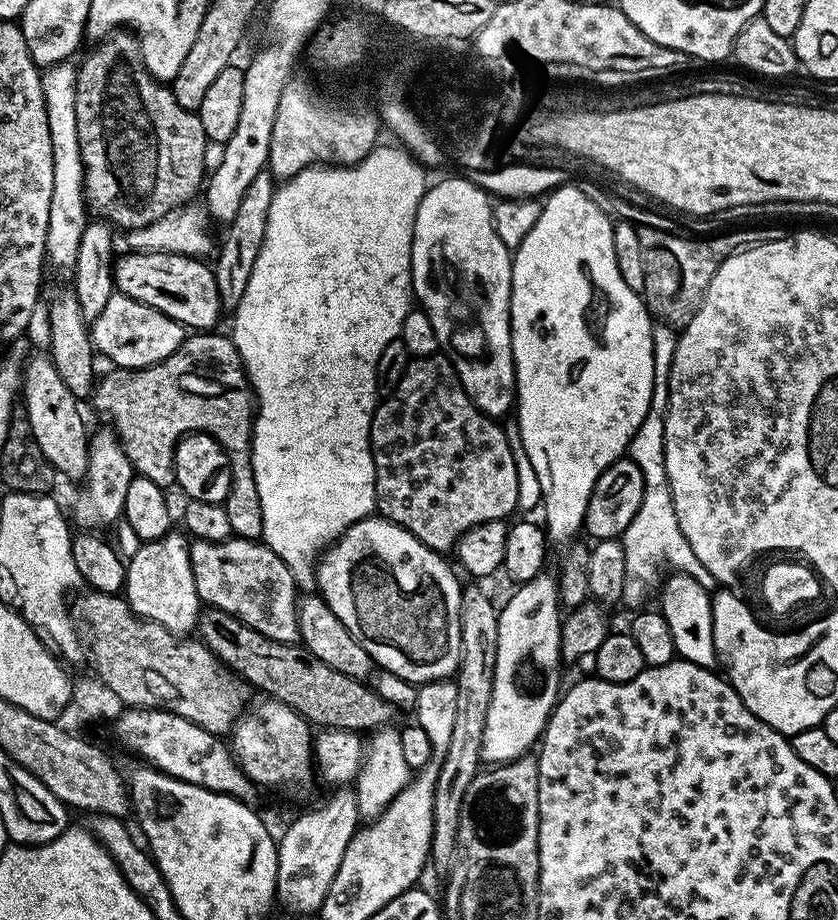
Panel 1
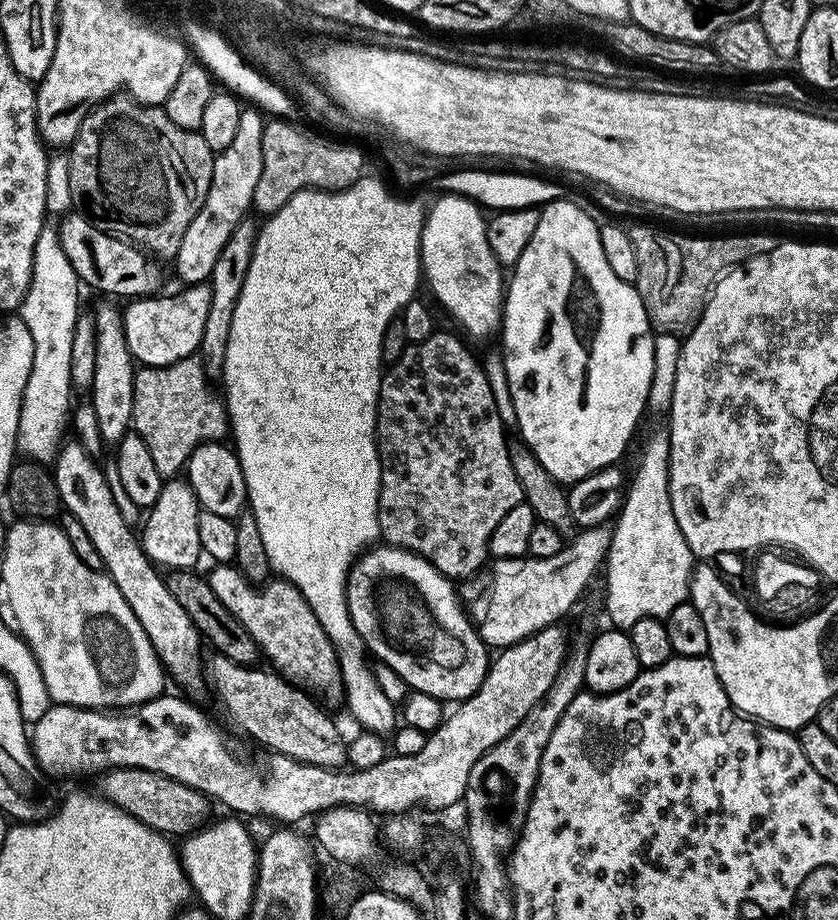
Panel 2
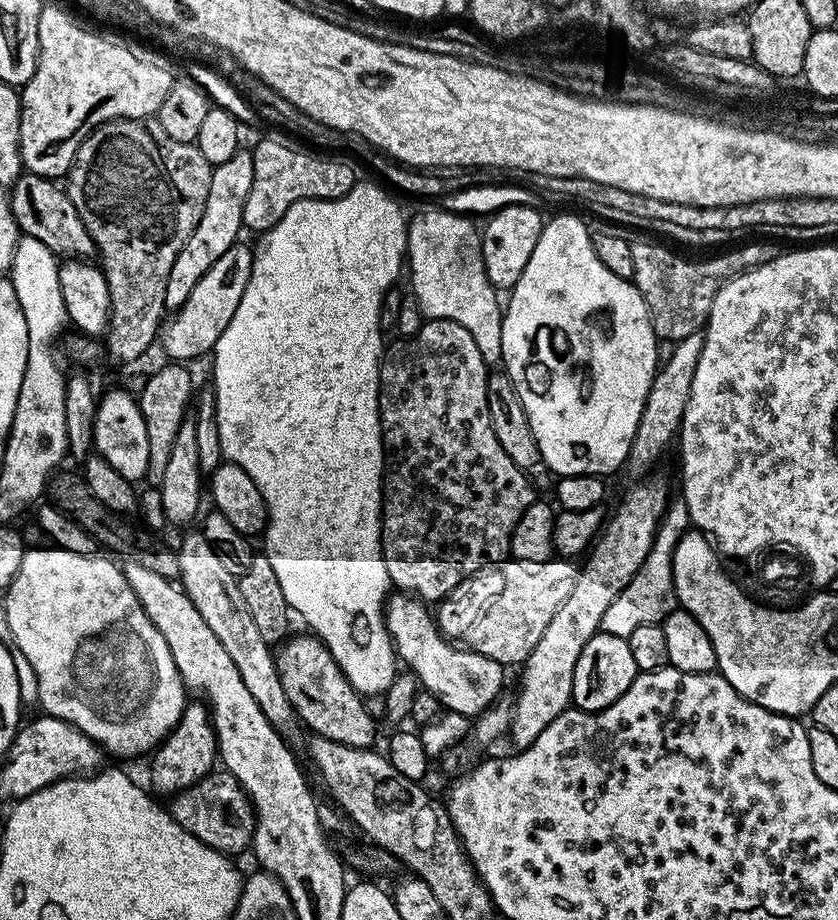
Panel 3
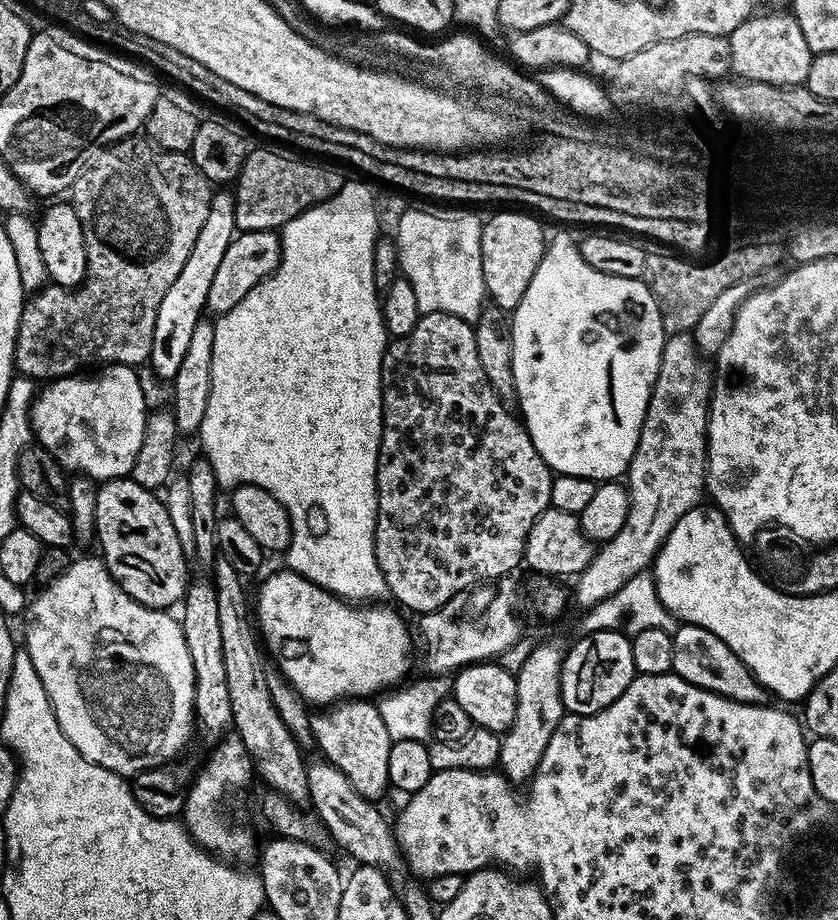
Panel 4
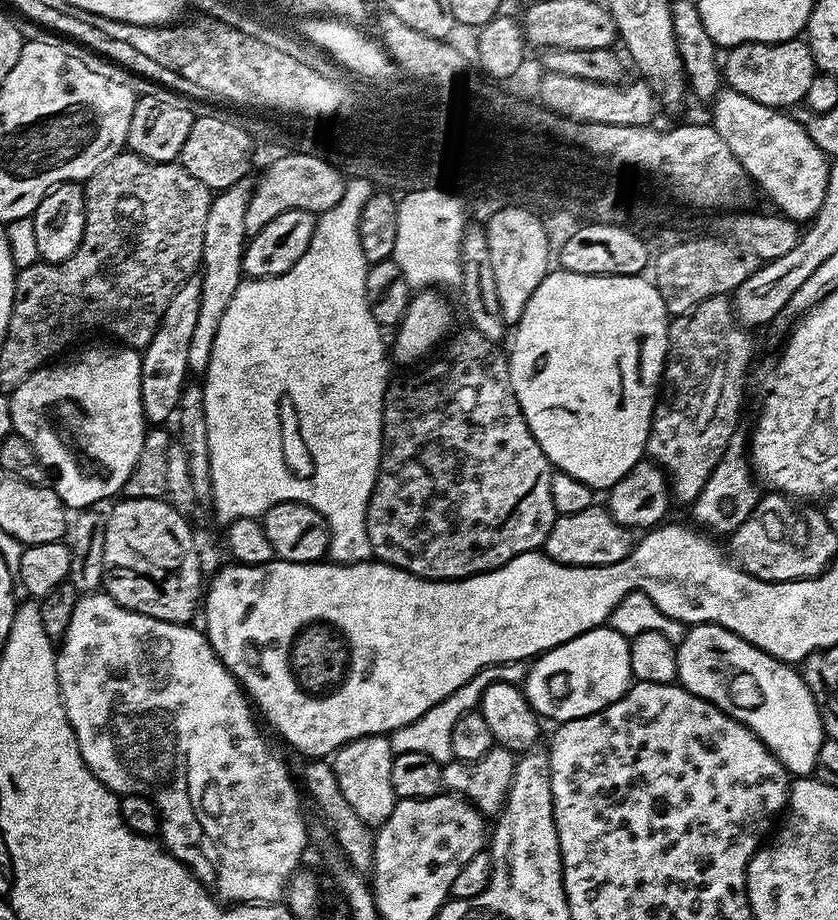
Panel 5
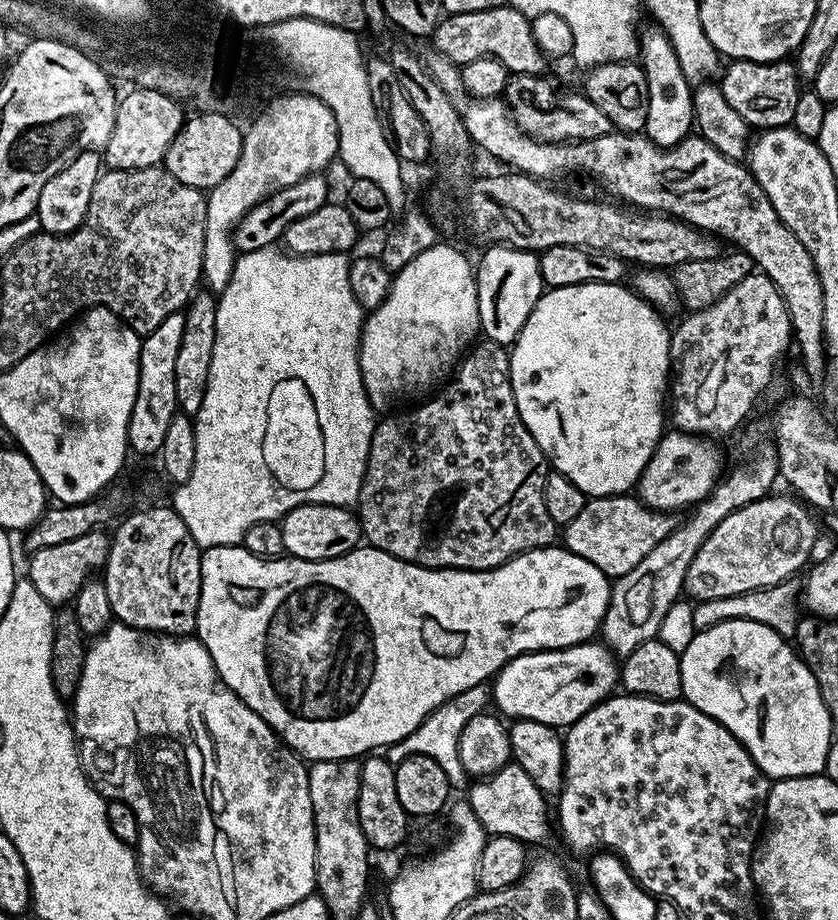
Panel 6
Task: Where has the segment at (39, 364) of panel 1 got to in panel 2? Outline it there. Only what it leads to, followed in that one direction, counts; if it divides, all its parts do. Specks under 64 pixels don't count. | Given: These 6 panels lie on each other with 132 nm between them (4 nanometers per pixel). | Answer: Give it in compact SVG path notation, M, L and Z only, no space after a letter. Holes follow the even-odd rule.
M78 442L61 443L59 452L54 461L54 477L61 505L78 523L86 529L92 545L98 550L104 563L103 571L122 590L122 598L134 610L134 618L142 622L142 630L150 638L156 655L164 665L167 675L172 676L180 684L192 688L202 680L202 660L200 664L200 644L202 637L199 630L190 622L186 610L178 606L178 598L170 594L168 581L158 571L157 565L148 559L139 535L134 533L133 525L122 518L118 506L114 502L113 481L104 477L104 472L99 468L97 461L86 452Z

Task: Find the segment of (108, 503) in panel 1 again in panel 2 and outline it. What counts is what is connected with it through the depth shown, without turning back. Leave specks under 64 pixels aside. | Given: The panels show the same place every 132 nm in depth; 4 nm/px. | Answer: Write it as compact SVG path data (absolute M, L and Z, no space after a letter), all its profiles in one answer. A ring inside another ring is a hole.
M104 302L94 309L96 317L96 337L98 338L98 363L94 365L94 382L90 389L90 402L94 406L94 415L98 417L98 430L104 439L105 445L115 446L119 444L123 436L129 435L132 428L132 411L134 410L134 378L138 371L137 365L132 359L130 350L126 346L126 334L124 333L124 317L121 309L115 308L115 303Z

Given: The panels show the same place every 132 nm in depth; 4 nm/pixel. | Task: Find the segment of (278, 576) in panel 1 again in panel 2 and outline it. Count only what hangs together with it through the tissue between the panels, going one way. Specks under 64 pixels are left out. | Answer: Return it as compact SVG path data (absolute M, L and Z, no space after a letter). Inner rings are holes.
M216 564L212 573L207 573L208 585L214 590L218 602L242 622L242 626L254 638L257 649L269 660L271 667L285 680L305 689L317 688L328 695L332 704L344 700L344 683L340 673L340 658L336 647L330 642L322 622L310 610L310 602L289 580L272 578L259 587L248 581L232 564Z

